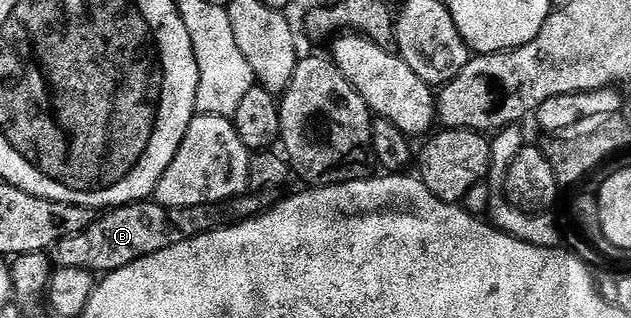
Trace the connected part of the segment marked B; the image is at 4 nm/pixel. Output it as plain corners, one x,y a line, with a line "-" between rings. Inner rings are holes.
142,201
136,204
122,205
98,217
83,234
63,239
59,245
62,268
87,268
92,272
103,270
111,273
115,269
137,261
141,257
150,256
168,246
177,245
191,237
213,232
226,223
224,207
215,204
203,206
167,208
161,204

